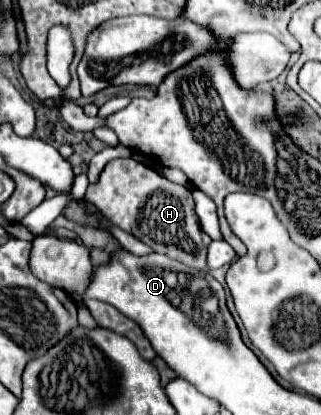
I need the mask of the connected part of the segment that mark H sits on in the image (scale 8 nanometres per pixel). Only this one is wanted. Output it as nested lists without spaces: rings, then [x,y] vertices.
[[[112,159],[100,173],[98,181],[88,185],[86,201],[96,205],[104,217],[116,227],[132,233],[136,239],[170,259],[176,259],[192,269],[208,269],[206,255],[210,237],[200,229],[200,219],[194,211],[190,187],[170,183],[152,167],[130,159]]]

